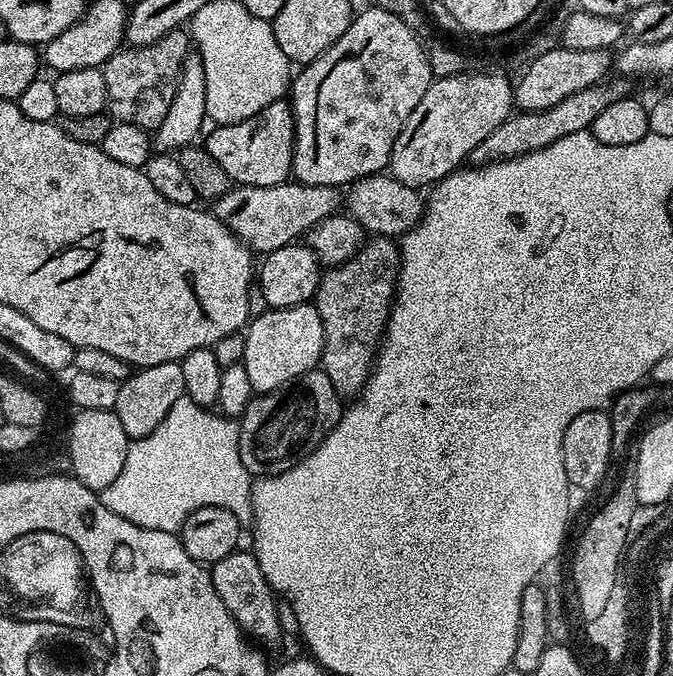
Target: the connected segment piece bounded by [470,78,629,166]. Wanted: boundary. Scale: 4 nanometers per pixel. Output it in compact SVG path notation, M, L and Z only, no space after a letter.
M624 78L615 79L595 84L586 90L578 90L578 94L570 94L570 98L562 98L562 102L541 112L517 111L509 116L506 122L502 122L502 126L498 126L498 130L494 130L494 134L490 134L490 138L486 138L474 149L470 157L471 163L479 166L494 164L498 160L509 160L527 152L542 150L546 146L558 142L558 138L566 138L566 134L589 131L594 118L598 118L598 114L602 114L602 110L606 110L606 106L610 106L610 102L618 102L629 95L629 81Z

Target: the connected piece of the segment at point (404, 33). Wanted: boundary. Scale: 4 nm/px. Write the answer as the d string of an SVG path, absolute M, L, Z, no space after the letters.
M371 6L365 8L365 12L361 16L359 13L353 19L352 25L346 30L346 34L342 34L342 38L338 38L338 42L334 42L334 46L330 46L330 50L323 52L314 62L303 65L297 71L300 73L297 76L295 73L294 79L291 81L290 103L292 106L292 120L296 123L294 126L294 142L292 143L292 176L299 183L340 188L341 186L350 186L364 176L374 176L383 173L391 165L394 142L398 138L402 126L406 126L406 118L410 118L414 106L418 106L418 102L422 102L422 94L426 94L426 90L434 79L425 45L410 30L410 26L406 26L406 22L402 22L402 18L398 18L386 10Z

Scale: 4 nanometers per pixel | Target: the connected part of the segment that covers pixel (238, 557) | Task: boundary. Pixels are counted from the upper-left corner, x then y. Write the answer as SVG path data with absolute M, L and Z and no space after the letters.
M244 551L226 554L226 558L211 565L214 590L218 590L218 598L222 598L226 610L230 610L234 622L238 622L244 633L261 645L272 644L280 636L281 605L278 603L277 593L266 582L266 574L262 574L262 566L258 566L255 555L251 551Z

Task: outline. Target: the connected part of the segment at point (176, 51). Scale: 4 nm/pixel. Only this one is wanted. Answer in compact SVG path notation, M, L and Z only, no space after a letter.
M184 30L168 32L150 46L121 47L106 63L102 71L108 91L107 111L113 121L145 130L155 130L162 125L170 104L178 90L179 74L183 62L190 53L190 36Z

